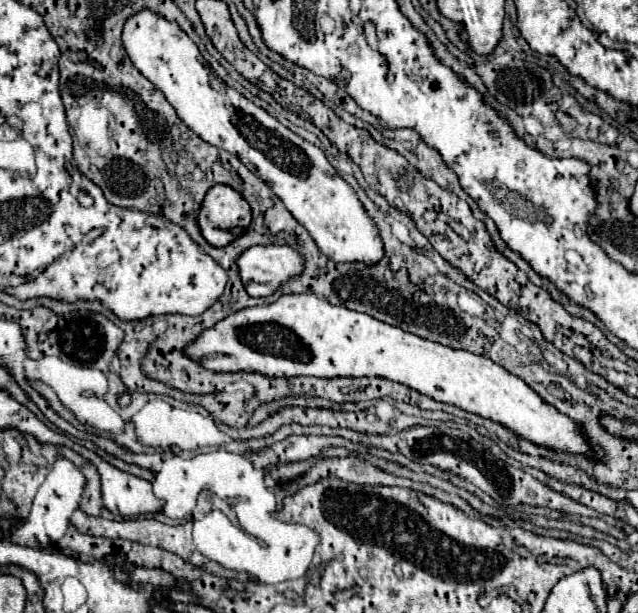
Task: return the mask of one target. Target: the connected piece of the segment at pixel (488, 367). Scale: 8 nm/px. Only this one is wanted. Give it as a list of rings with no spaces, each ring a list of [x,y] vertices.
[[[285,294],[273,304],[233,312],[205,330],[185,352],[215,372],[261,372],[281,378],[379,376],[405,384],[437,402],[455,404],[477,416],[501,422],[535,444],[567,452],[591,452],[573,420],[545,404],[521,378],[493,360],[419,338],[369,314],[333,306],[315,294]]]

